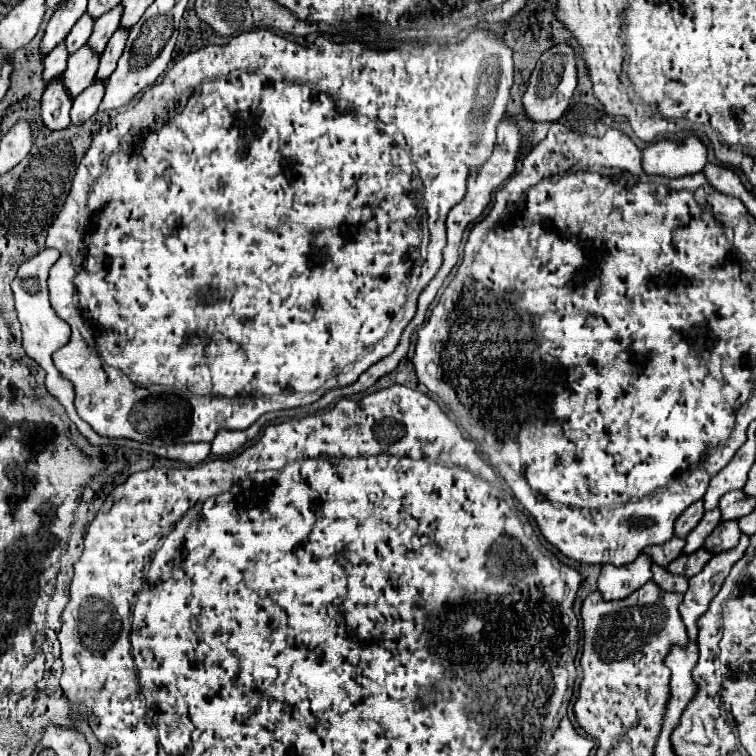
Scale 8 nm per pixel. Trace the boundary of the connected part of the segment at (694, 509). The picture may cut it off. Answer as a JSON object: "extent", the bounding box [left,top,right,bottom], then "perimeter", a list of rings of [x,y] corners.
{"extent":[675,500,705,538],"perimeter":[[[703,500],[691,504],[691,506],[675,520],[675,536],[677,536],[677,538],[685,538],[685,536],[699,524],[703,512],[705,512],[705,510],[703,510]]]}

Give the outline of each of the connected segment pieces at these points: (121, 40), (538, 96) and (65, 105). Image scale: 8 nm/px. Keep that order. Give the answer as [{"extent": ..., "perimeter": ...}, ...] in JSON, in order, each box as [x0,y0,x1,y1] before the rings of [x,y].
[{"extent":[95,28,127,82],"perimeter":[[[121,28],[115,32],[115,36],[109,40],[103,56],[99,58],[99,68],[97,68],[97,74],[95,74],[95,80],[103,82],[111,76],[113,68],[117,66],[117,60],[125,48],[125,40],[127,40],[127,32],[121,32]]]},{"extent":[523,44,577,122],"perimeter":[[[559,44],[551,50],[547,50],[539,58],[539,62],[529,78],[527,90],[523,94],[525,118],[531,122],[557,122],[563,116],[563,112],[569,108],[575,86],[577,86],[577,70],[575,70],[573,48],[569,48],[567,44]]]},{"extent":[41,80,71,130],"perimeter":[[[53,80],[41,98],[41,120],[49,130],[63,130],[69,126],[71,100],[65,94],[65,88],[59,80]]]}]

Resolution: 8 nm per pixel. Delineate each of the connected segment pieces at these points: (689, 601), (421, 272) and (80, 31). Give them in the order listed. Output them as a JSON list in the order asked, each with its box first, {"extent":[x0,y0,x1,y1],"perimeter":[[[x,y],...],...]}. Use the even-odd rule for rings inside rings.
[{"extent":[679,536,749,642],"perimeter":[[[741,536],[739,544],[731,548],[729,552],[715,554],[705,568],[689,580],[689,588],[683,596],[683,602],[679,606],[681,618],[687,626],[687,636],[695,642],[697,640],[697,618],[709,608],[709,602],[717,596],[721,590],[721,584],[729,576],[733,564],[745,554],[749,546],[749,536]]]},{"extent":[47,30,513,446],"perimeter":[[[253,30],[253,32],[245,32],[235,36],[229,44],[225,46],[205,46],[201,50],[195,50],[191,54],[187,54],[185,58],[177,60],[173,64],[173,68],[161,78],[161,82],[153,84],[151,88],[147,88],[143,92],[143,96],[135,102],[133,108],[113,116],[101,130],[99,134],[93,138],[91,148],[87,150],[87,154],[83,156],[77,174],[75,174],[75,186],[71,186],[69,196],[63,204],[63,208],[59,210],[57,218],[53,220],[49,234],[47,234],[47,248],[57,248],[61,252],[61,258],[53,264],[51,272],[49,272],[49,298],[51,298],[51,306],[55,310],[55,314],[65,320],[73,334],[71,340],[53,354],[53,362],[57,366],[57,370],[73,382],[75,386],[75,408],[77,414],[101,436],[107,438],[129,438],[129,440],[137,440],[137,442],[147,442],[147,444],[155,444],[155,446],[171,446],[171,444],[185,444],[185,442],[211,442],[215,438],[215,434],[219,432],[219,428],[225,430],[245,430],[249,428],[259,416],[263,416],[265,412],[275,412],[275,410],[285,410],[285,408],[297,408],[297,406],[307,406],[317,402],[325,392],[333,390],[333,388],[343,388],[353,384],[369,366],[373,366],[375,362],[379,362],[381,358],[389,356],[395,346],[399,344],[401,332],[405,330],[405,326],[413,320],[415,316],[415,308],[417,308],[417,296],[421,294],[421,290],[429,284],[429,280],[435,276],[435,272],[441,266],[441,250],[445,246],[445,218],[449,214],[449,210],[459,204],[465,196],[465,188],[467,188],[467,178],[471,174],[471,166],[479,168],[493,150],[495,144],[495,130],[499,126],[499,122],[505,116],[505,108],[509,102],[509,92],[513,86],[513,58],[511,58],[511,50],[497,40],[493,34],[483,32],[483,30],[475,30],[467,40],[463,40],[461,44],[427,44],[427,46],[411,46],[405,44],[397,50],[389,50],[389,52],[375,52],[371,48],[363,48],[361,44],[355,42],[347,42],[347,44],[335,44],[323,36],[319,36],[313,44],[301,46],[293,40],[287,40],[271,30]],[[173,392],[175,396],[179,396],[183,402],[187,404],[173,404]],[[217,414],[225,414],[225,424],[219,426],[215,424],[215,416]]]},{"extent":[65,16,93,54],"perimeter":[[[83,16],[81,20],[77,20],[77,24],[71,28],[69,36],[65,38],[65,46],[67,46],[67,52],[73,54],[77,52],[81,46],[85,46],[85,40],[89,38],[89,32],[93,30],[93,22],[89,20],[89,16]]]}]

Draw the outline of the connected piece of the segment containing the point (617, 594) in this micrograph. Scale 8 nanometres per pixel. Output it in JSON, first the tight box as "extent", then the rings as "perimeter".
{"extent":[599,554,651,600],"perimeter":[[[639,554],[629,568],[613,568],[605,564],[599,576],[599,592],[603,600],[623,600],[649,582],[651,576],[651,560],[645,554]]]}

